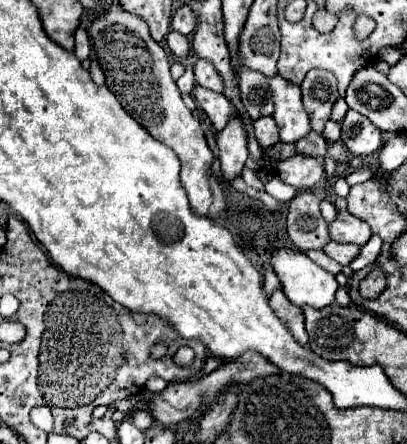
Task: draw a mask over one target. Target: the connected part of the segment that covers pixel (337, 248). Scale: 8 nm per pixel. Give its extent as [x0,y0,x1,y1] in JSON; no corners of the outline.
[324,241,358,265]

